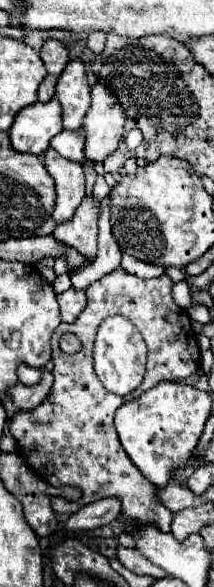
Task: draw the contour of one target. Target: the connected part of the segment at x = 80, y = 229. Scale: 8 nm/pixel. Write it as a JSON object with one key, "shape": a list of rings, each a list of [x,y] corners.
{"shape":[[[85,197],[73,219],[55,227],[53,237],[69,247],[75,247],[81,251],[81,255],[93,261],[97,257],[97,217],[99,205],[93,201],[93,197]]]}

